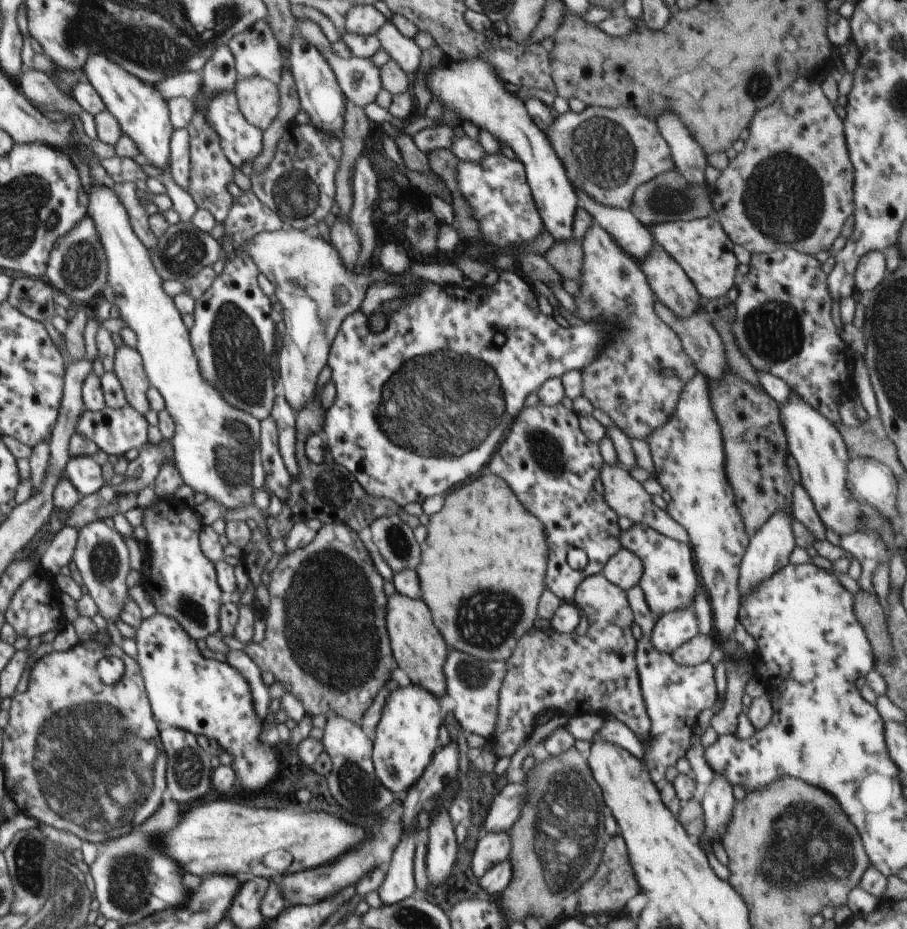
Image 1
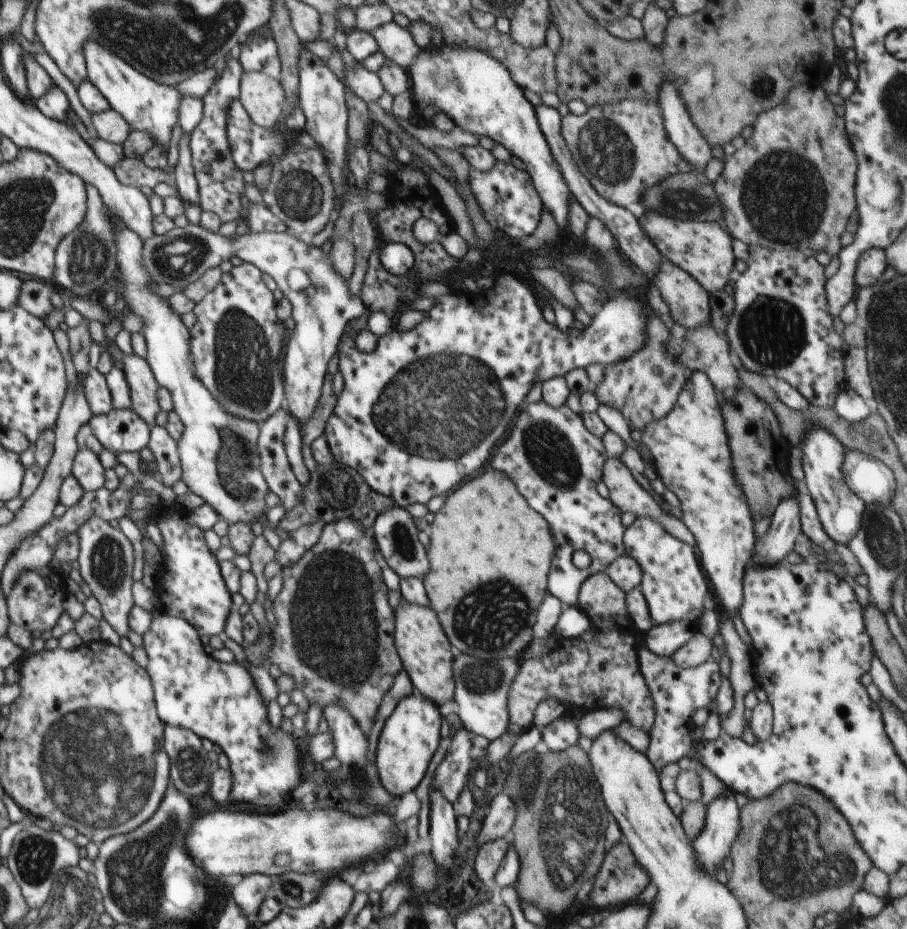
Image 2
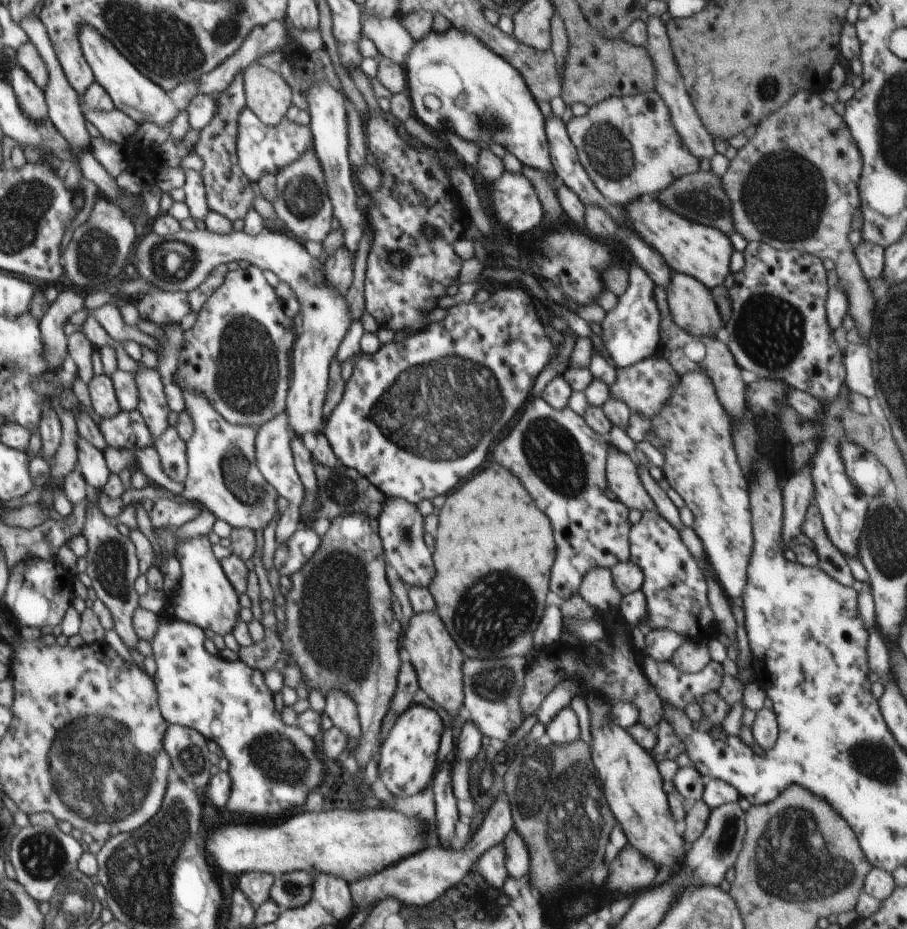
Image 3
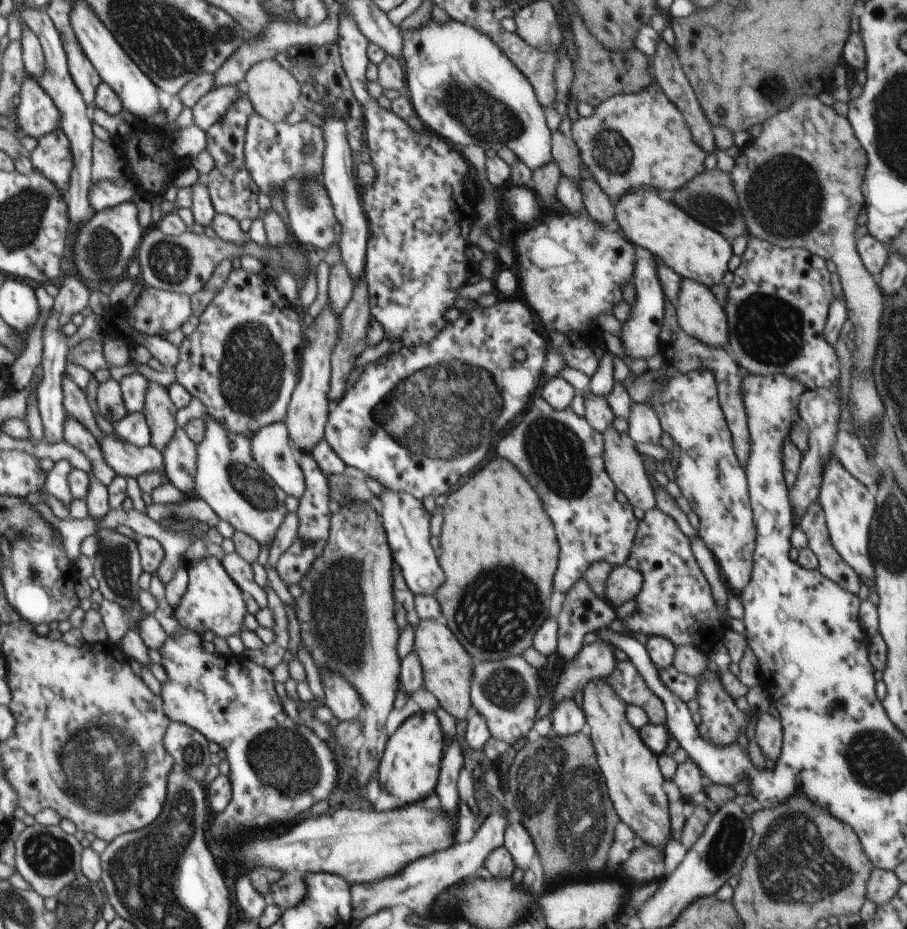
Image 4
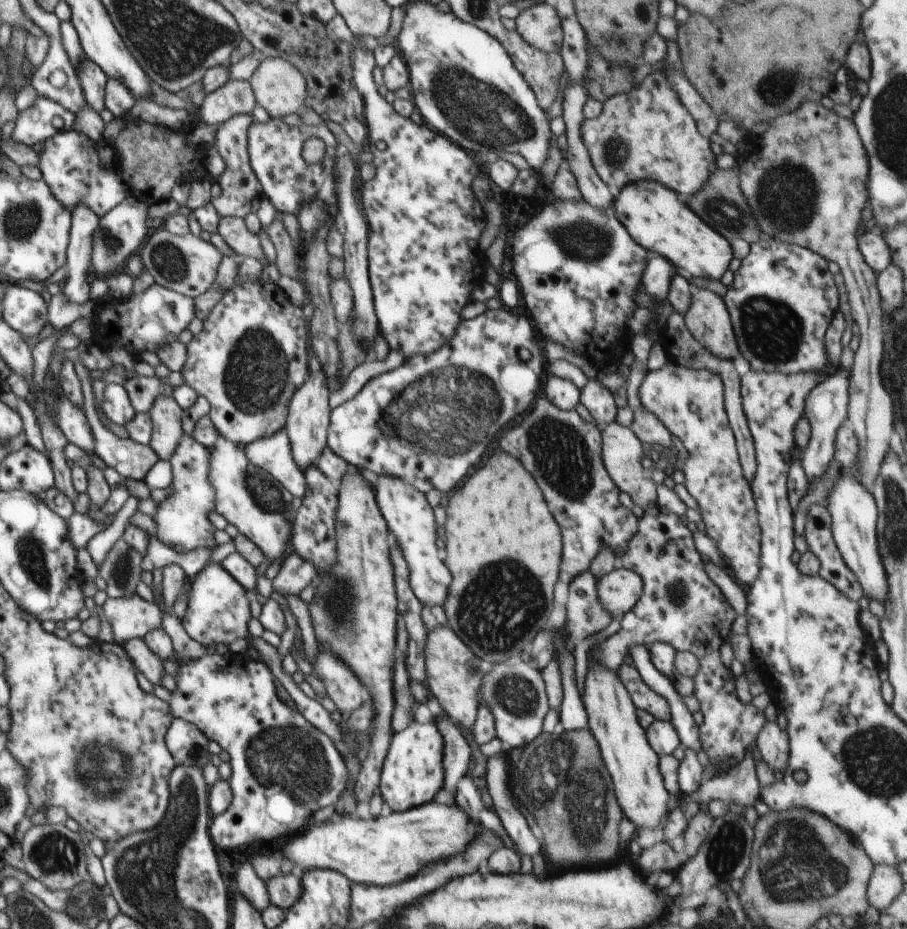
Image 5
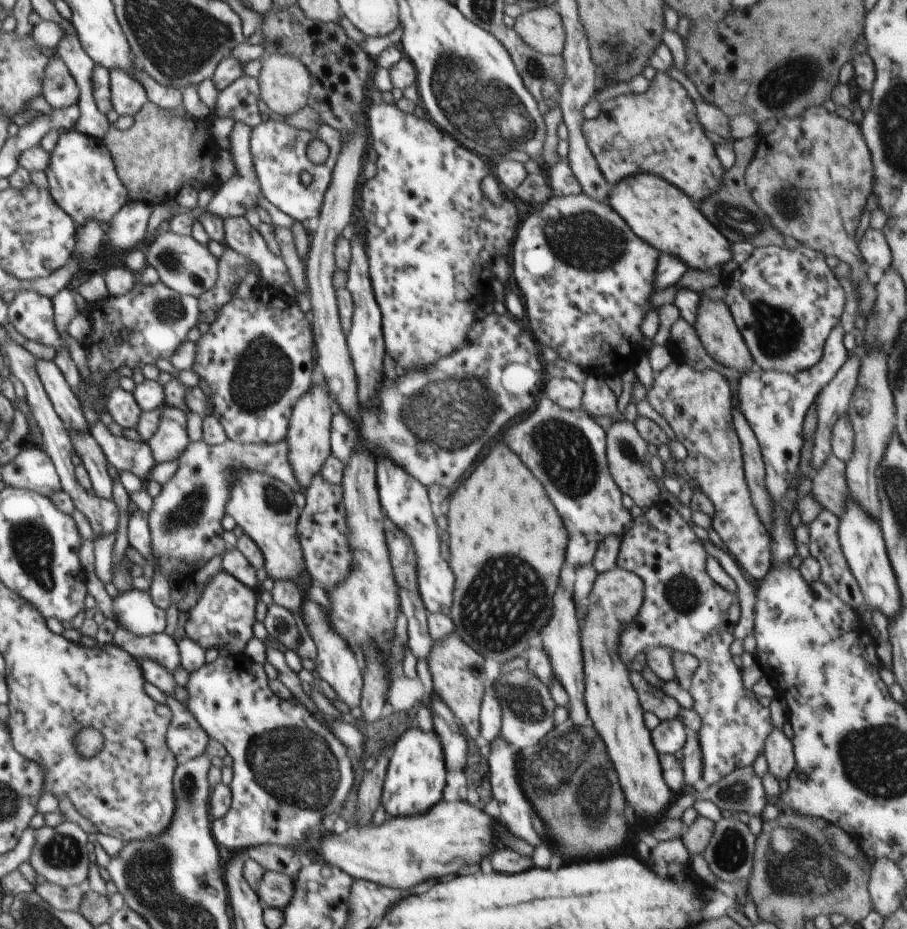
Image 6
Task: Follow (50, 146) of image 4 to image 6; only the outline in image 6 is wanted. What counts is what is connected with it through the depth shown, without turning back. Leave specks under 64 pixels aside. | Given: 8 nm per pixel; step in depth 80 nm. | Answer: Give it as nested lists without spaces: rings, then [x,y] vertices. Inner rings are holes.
[[[75,128],[61,133],[44,172],[50,196],[72,218],[76,228],[83,227],[88,221],[99,222],[106,228],[128,202],[127,188],[118,176],[108,147],[103,141],[79,133]]]

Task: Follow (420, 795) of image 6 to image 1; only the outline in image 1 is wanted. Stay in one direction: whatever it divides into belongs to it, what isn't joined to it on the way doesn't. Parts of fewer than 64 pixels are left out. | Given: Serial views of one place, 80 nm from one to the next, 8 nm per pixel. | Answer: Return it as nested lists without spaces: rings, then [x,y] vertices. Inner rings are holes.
[[[411,684],[407,688],[399,686],[385,700],[381,719],[376,727],[372,760],[376,776],[386,788],[390,788],[390,792],[406,792],[422,776],[438,746],[443,713],[438,705],[438,698],[418,685]]]

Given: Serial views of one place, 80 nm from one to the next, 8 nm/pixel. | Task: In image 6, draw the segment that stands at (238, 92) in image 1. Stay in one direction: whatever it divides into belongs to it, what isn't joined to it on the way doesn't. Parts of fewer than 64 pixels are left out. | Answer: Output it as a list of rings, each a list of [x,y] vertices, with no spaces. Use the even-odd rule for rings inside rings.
[[[274,53],[262,62],[260,74],[257,76],[261,90],[261,99],[276,114],[290,116],[307,104],[313,80],[306,65],[291,54]]]

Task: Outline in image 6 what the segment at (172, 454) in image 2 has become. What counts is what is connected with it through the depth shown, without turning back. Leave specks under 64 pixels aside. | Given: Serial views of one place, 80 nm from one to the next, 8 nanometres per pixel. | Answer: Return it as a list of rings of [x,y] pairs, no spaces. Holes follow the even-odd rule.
[[[228,439],[219,445],[209,445],[204,441],[190,442],[185,451],[178,458],[178,470],[161,486],[158,496],[153,498],[153,505],[146,514],[151,534],[151,551],[155,568],[158,568],[165,576],[170,574],[190,574],[198,568],[204,568],[214,556],[220,556],[227,550],[227,544],[222,539],[224,528],[222,518],[227,514],[227,504],[230,500],[231,484],[235,471],[256,471],[265,473],[272,478],[284,481],[292,488],[292,491],[300,490],[288,460],[287,442],[280,441],[276,444],[242,444]]]

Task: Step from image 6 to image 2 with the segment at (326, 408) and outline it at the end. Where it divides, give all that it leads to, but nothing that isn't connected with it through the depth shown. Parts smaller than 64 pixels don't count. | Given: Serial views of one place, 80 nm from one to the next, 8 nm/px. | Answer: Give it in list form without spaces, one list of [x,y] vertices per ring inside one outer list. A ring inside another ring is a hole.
[[[202,225],[176,226],[165,235],[152,235],[143,241],[141,263],[153,282],[170,284],[182,291],[208,269],[218,267],[222,261],[234,256],[270,274],[277,288],[293,305],[292,316],[296,327],[289,332],[290,338],[282,356],[284,407],[298,424],[306,423],[317,410],[328,362],[339,350],[339,344],[345,338],[345,328],[350,320],[360,318],[367,308],[360,297],[349,293],[347,282],[334,270],[329,256],[323,254],[320,248],[312,247],[308,239],[298,238],[289,230],[285,233],[249,232],[229,237],[210,232]]]

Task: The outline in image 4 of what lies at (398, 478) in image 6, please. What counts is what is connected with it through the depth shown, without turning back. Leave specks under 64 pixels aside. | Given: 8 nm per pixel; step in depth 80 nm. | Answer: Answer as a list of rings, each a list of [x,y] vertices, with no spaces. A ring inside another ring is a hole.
[[[385,489],[377,499],[379,515],[387,534],[387,541],[393,552],[393,562],[402,571],[405,583],[415,595],[435,598],[436,590],[444,584],[444,572],[430,544],[429,520],[432,516],[422,505],[422,500],[414,498],[408,492]]]

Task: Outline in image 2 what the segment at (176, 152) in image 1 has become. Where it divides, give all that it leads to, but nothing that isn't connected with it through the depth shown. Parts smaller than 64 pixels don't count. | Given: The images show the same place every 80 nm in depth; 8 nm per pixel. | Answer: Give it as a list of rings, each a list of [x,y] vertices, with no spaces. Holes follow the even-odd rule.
[[[184,133],[178,146],[178,162],[171,170],[175,178],[175,188],[179,191],[181,199],[200,206],[199,184],[195,177],[190,149],[189,135]]]

